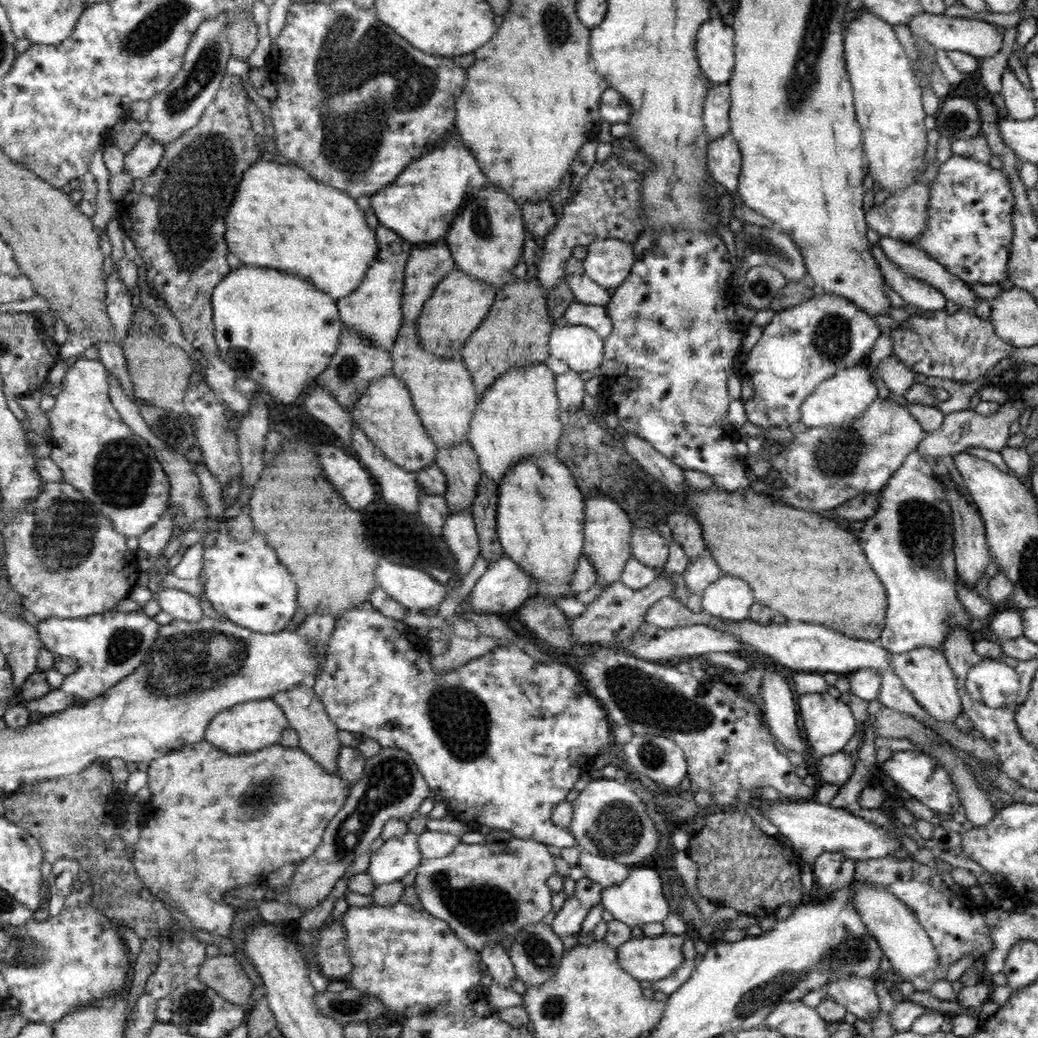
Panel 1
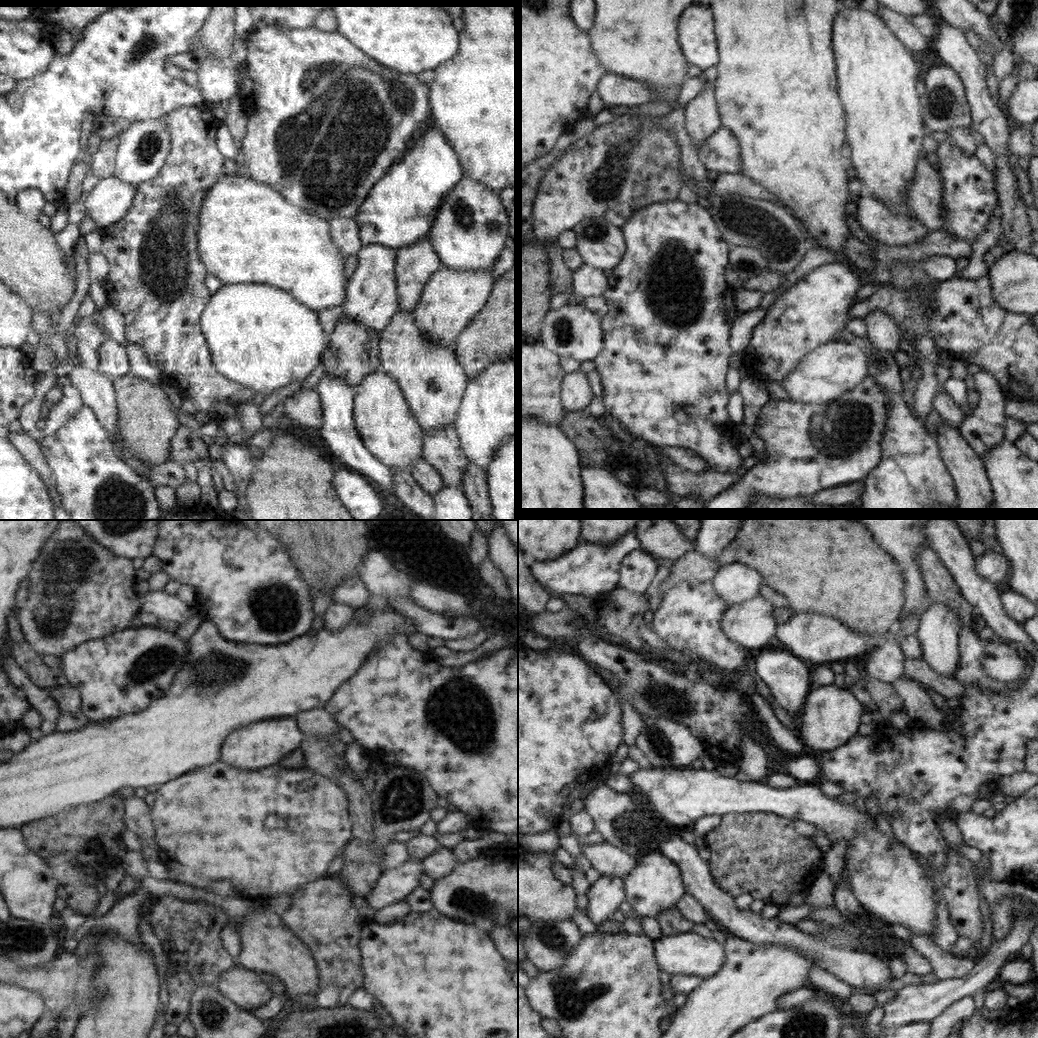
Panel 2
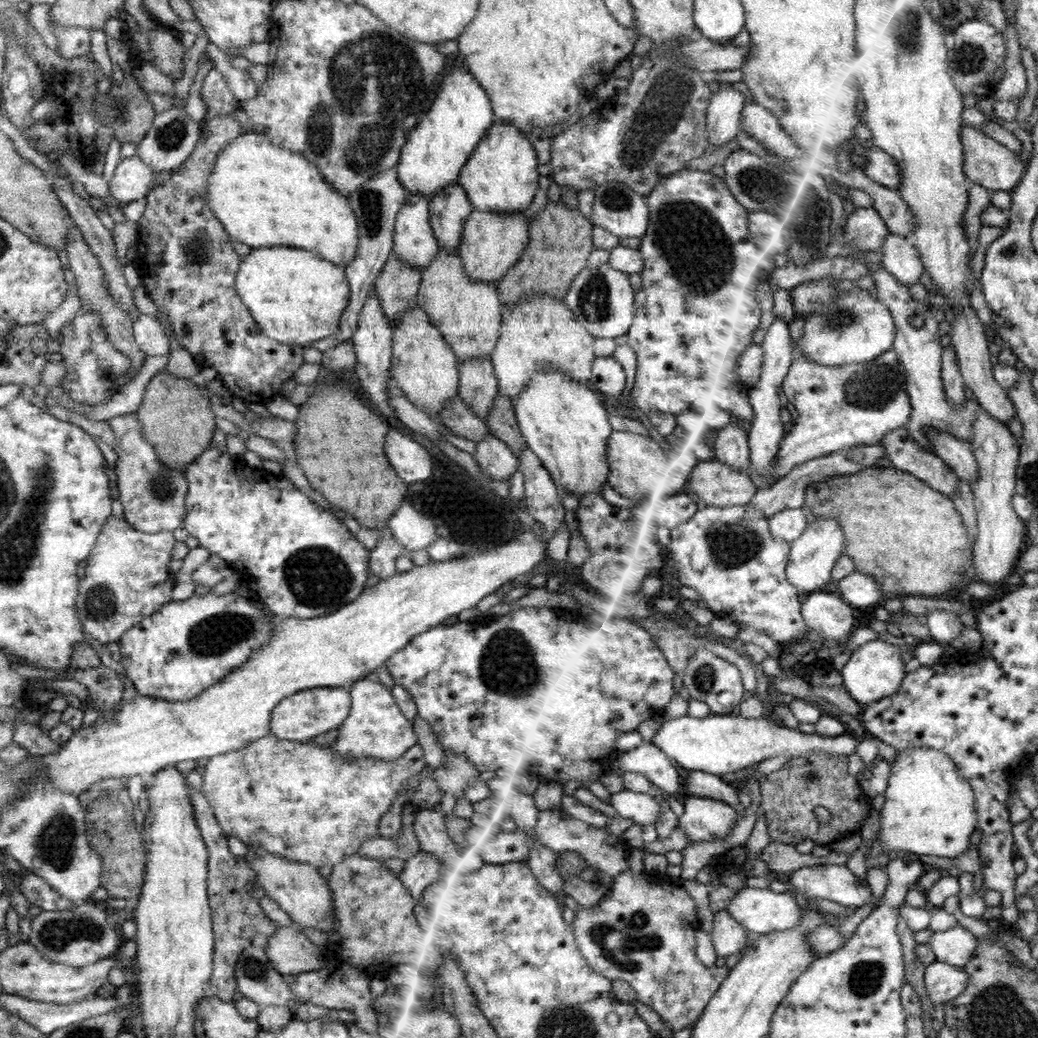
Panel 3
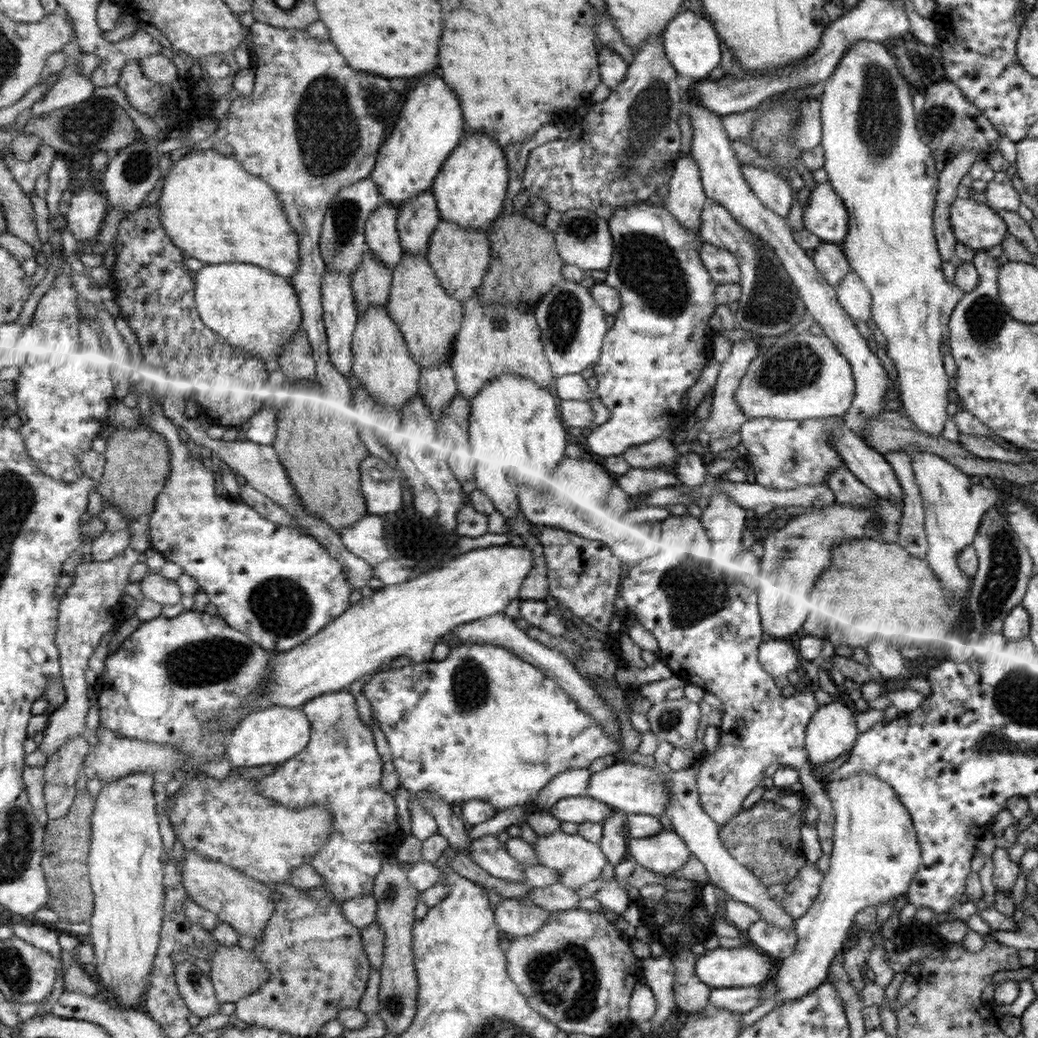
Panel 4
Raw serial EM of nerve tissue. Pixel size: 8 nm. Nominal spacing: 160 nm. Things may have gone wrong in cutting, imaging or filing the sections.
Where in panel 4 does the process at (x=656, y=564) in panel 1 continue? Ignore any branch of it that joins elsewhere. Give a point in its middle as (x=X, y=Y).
(x=682, y=535)

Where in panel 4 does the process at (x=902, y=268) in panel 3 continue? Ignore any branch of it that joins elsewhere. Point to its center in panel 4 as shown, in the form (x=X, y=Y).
(x=853, y=295)

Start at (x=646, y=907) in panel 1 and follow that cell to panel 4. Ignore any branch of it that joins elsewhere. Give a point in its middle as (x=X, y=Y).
(x=664, y=854)

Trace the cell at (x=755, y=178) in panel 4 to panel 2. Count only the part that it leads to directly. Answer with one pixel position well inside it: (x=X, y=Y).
(x=720, y=153)

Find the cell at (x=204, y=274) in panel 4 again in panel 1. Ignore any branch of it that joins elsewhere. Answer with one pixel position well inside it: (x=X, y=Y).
(x=280, y=331)

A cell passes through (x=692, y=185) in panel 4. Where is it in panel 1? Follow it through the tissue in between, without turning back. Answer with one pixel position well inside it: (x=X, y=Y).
(x=717, y=112)

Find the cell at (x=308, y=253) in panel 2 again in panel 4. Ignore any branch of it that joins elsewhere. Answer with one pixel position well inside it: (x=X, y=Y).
(x=214, y=210)

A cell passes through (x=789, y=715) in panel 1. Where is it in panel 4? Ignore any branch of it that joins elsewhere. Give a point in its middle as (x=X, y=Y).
(x=778, y=661)

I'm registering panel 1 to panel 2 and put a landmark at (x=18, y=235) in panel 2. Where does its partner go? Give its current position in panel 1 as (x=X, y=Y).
(x=36, y=201)

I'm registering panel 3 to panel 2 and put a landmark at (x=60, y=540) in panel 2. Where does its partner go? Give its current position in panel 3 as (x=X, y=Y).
(x=101, y=519)

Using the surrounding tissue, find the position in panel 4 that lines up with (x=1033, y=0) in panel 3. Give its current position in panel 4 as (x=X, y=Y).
(x=1002, y=57)

